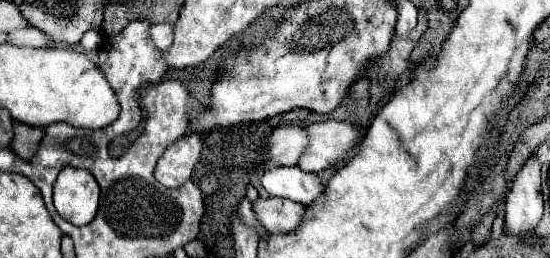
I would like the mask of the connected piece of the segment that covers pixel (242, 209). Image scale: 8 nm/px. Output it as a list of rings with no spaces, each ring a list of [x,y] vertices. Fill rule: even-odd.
[[[245,197],[245,199],[241,201],[241,205],[239,205],[239,215],[241,215],[241,219],[245,221],[245,225],[253,227],[253,229],[259,233],[259,237],[261,237],[261,239],[267,235],[265,227],[255,219],[255,211],[253,211],[253,207],[251,207],[251,203],[249,203],[249,199],[247,199],[247,197]]]

